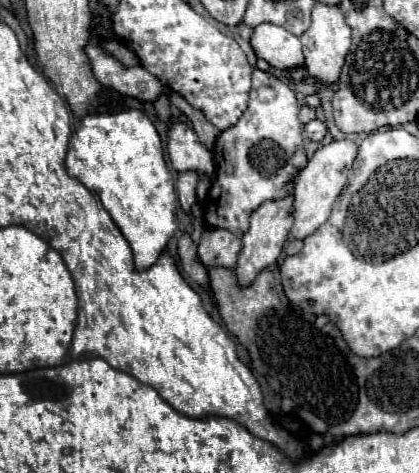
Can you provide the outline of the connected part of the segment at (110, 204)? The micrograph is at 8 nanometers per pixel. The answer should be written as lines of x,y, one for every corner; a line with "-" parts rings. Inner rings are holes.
137,109
121,111
115,115
87,115
81,119
79,129
75,131
67,159
65,159
67,173
81,181
91,193
95,193
105,211
111,215
113,223
119,227
123,237
127,239
129,247
133,249
135,271
149,269
157,257
165,251
169,239
177,231
177,191
173,187
173,177
165,165
161,139
155,131
155,125
145,117
145,113

